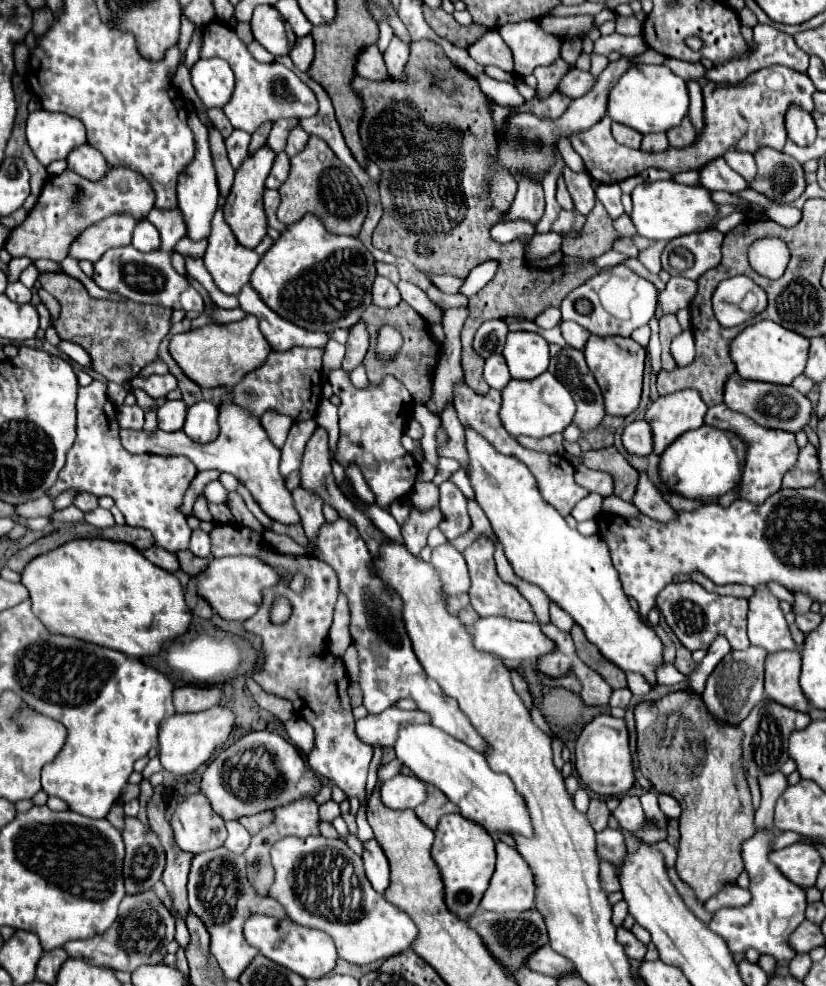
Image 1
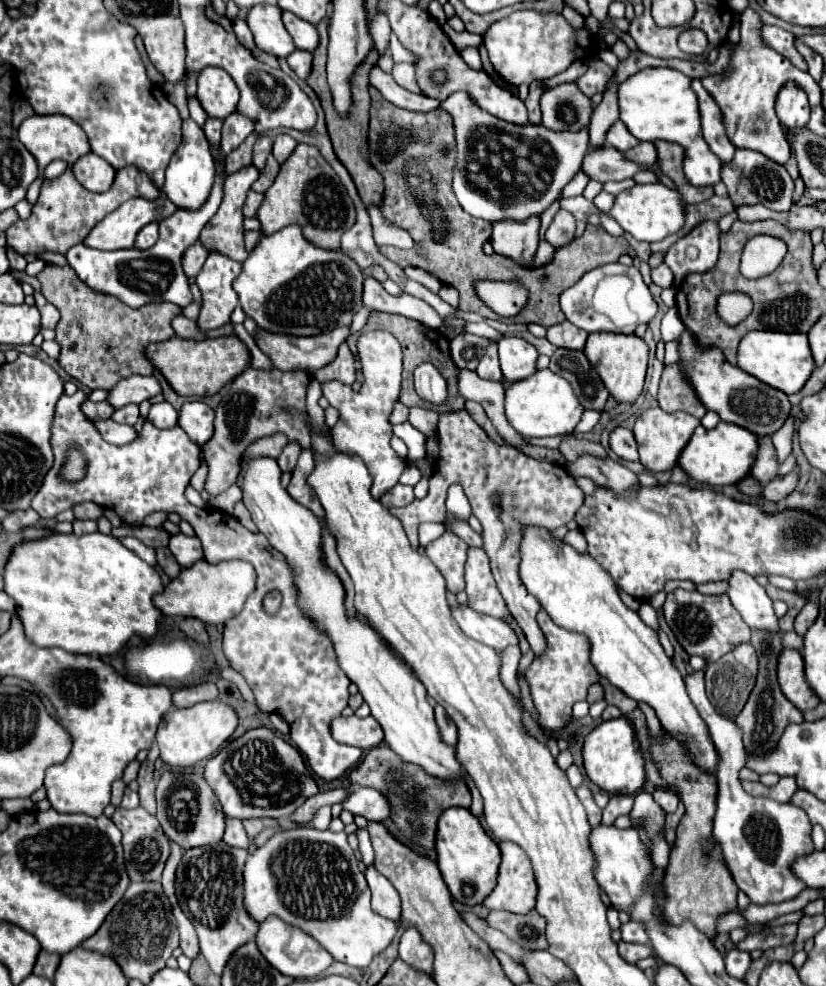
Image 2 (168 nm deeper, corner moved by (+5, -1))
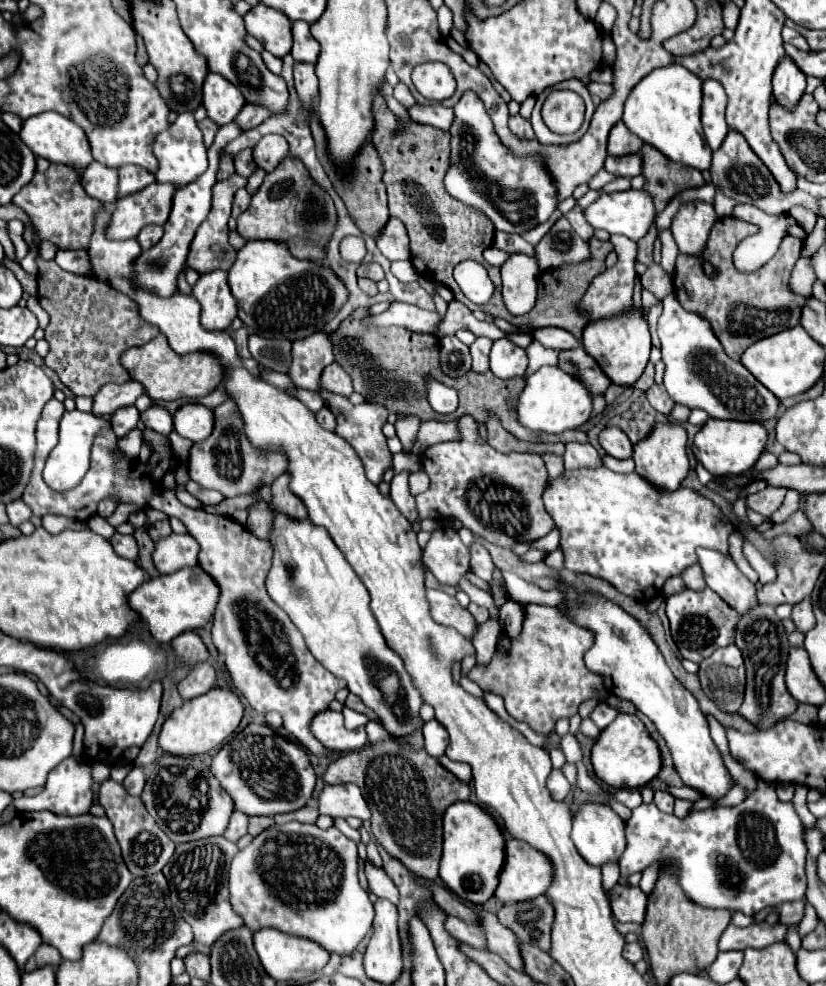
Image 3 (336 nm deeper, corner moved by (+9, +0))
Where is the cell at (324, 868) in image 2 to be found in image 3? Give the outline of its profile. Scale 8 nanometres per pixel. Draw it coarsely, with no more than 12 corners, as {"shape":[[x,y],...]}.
{"shape":[[270,826],[230,866],[250,930],[350,956],[374,906],[338,828]]}

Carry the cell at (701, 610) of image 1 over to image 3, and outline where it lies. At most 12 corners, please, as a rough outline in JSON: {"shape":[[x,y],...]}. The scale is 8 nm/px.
{"shape":[[714,590],[666,598],[680,654],[702,662],[734,642],[740,614]]}

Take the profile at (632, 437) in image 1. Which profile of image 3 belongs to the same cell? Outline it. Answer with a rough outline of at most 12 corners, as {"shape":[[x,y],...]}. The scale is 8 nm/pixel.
{"shape":[[604,428],[600,444],[608,456],[632,458],[632,442],[620,428]]}

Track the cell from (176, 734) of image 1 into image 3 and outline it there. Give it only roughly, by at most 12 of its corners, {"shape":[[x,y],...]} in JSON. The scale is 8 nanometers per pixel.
{"shape":[[230,688],[184,702],[158,744],[174,756],[206,754],[238,728]]}

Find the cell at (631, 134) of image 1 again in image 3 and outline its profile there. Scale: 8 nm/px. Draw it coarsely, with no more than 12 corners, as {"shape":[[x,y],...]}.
{"shape":[[622,122],[608,136],[608,154],[636,154],[642,140]]}

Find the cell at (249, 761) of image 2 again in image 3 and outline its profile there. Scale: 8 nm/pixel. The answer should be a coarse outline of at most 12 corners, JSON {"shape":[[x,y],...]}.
{"shape":[[248,724],[210,770],[246,816],[308,804],[302,746]]}

